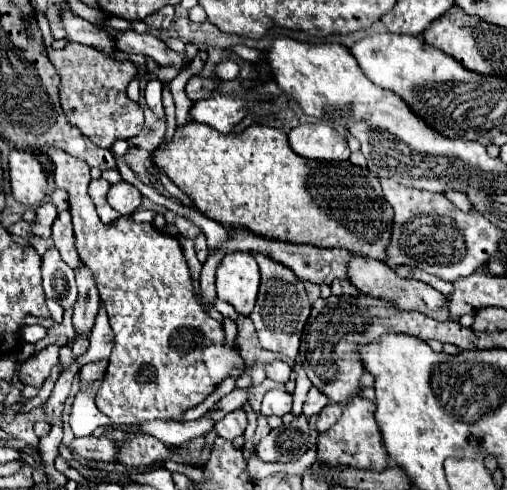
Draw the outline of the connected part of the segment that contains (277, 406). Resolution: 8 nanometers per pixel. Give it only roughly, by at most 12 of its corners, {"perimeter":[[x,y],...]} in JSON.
{"perimeter":[[271,390],[261,404],[263,416],[291,412],[291,394]]}

